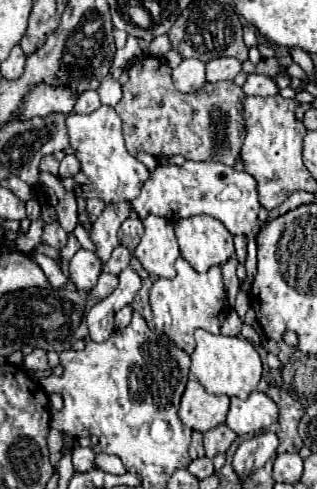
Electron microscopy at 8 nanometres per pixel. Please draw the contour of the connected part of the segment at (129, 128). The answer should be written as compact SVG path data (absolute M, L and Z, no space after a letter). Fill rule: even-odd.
M145 56L141 60L137 60L129 70L129 80L123 84L123 98L121 102L115 106L117 114L123 120L123 136L125 136L125 144L127 150L135 156L137 152L147 152L151 156L173 156L173 154L181 154L187 160L213 160L213 162L223 162L227 166L235 166L237 158L239 158L239 148L243 142L243 132L241 132L241 98L245 100L243 90L233 84L231 80L225 82L215 82L209 84L207 82L201 90L194 93L183 94L179 90L175 90L173 80L171 80L171 68L165 60L159 58L151 58ZM215 114L219 114L219 122L223 122L221 132L217 134L215 130Z

